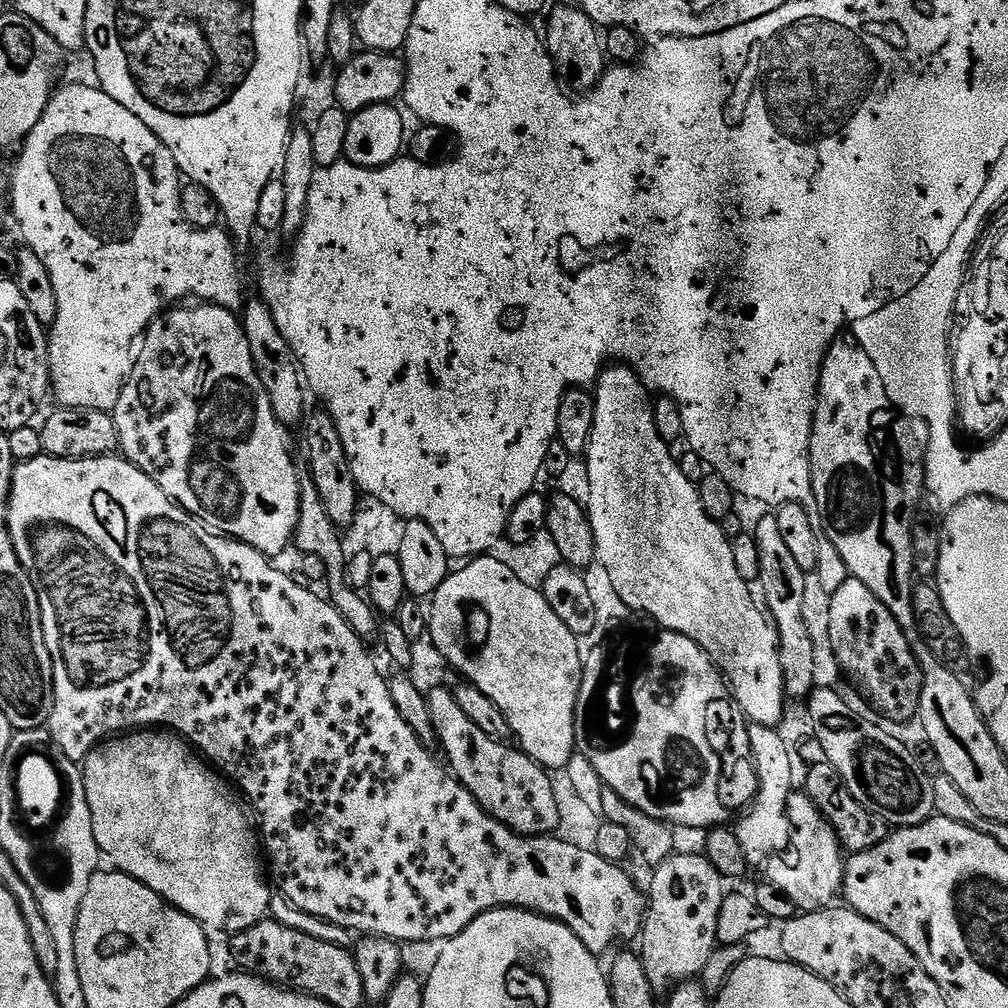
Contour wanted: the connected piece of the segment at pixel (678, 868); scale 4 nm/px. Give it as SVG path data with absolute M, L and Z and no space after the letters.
M694 854L668 856L654 868L652 874L652 885L646 888L646 915L638 945L640 944L639 951L642 953L646 978L650 978L650 986L657 993L668 994L677 984L699 977L715 954L718 943L718 914L726 895L726 880L705 855Z

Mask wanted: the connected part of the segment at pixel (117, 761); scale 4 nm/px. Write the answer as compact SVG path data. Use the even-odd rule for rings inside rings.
M132 730L127 734L120 734L115 738L109 738L97 744L92 753L82 761L82 771L86 802L90 806L90 818L94 826L96 845L99 846L101 853L107 859L108 856L112 859L111 867L113 869L122 871L130 878L142 882L147 888L158 893L165 902L174 905L178 910L182 910L187 916L192 916L208 930L235 934L254 926L258 921L269 915L273 889L266 879L265 865L264 868L260 865L262 836L258 831L257 817L251 807L238 795L237 789L215 767L205 763L194 751L191 744L168 730Z

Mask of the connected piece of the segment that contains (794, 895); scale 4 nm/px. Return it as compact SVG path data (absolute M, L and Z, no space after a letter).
M793 791L788 800L788 817L792 827L790 840L777 856L771 856L768 860L766 880L789 896L790 902L794 902L801 913L819 912L822 908L835 905L841 895L846 856L841 849L840 839L816 809L807 792Z

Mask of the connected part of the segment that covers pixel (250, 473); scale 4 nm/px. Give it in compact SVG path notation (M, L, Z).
M200 302L195 305L197 308L184 308L188 306L172 306L167 310L160 313L159 316L153 320L152 325L148 328L147 332L142 337L142 343L139 345L138 351L134 356L134 363L132 366L132 372L128 375L128 380L124 384L122 394L118 398L116 407L114 409L114 415L116 418L116 425L118 426L118 436L120 438L119 451L122 453L123 459L130 461L135 468L142 470L142 474L146 474L153 482L167 494L174 503L180 505L180 507L186 509L191 516L207 524L211 531L229 537L233 540L238 540L240 543L250 546L254 550L258 550L261 554L269 558L277 558L276 556L283 557L285 553L289 551L290 545L296 539L296 527L298 526L298 514L300 513L300 482L302 479L301 473L296 473L296 464L292 461L292 452L288 449L288 440L286 435L286 429L284 425L279 424L276 421L276 415L274 410L270 406L270 398L266 394L266 390L262 386L262 382L258 378L258 374L254 370L254 358L250 358L250 342L246 342L246 334L244 333L244 326L241 317L237 315L233 309L220 308L216 304L209 304L207 302Z

